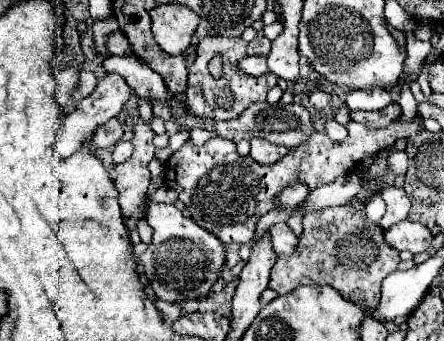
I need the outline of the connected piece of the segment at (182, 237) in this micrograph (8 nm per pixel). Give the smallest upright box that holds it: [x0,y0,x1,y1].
[139,201,225,303]

